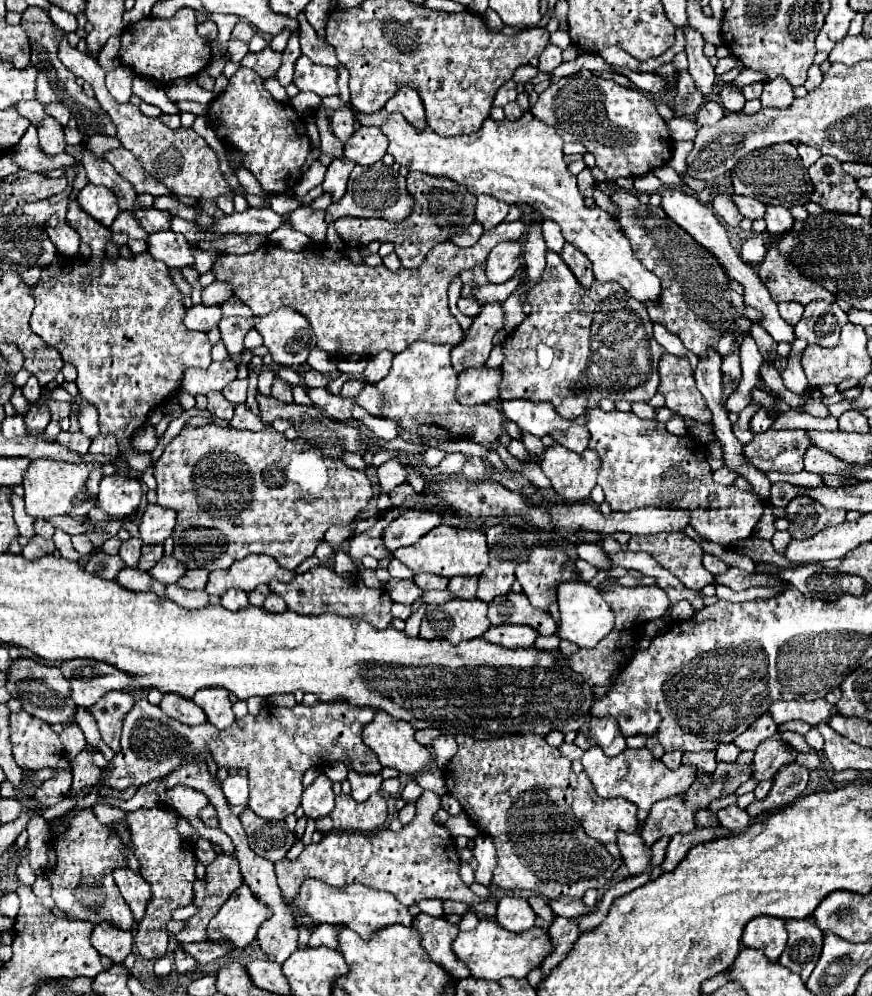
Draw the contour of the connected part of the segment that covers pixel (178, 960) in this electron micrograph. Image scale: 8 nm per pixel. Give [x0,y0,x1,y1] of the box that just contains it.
[174,945,198,975]

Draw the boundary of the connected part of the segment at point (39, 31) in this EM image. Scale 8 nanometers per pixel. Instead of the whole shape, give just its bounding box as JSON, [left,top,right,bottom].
[22,7,114,137]

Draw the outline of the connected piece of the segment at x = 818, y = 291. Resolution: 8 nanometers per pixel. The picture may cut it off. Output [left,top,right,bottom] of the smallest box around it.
[756,237,834,305]

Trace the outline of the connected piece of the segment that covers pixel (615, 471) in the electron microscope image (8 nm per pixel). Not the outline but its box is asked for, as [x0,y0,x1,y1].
[588,407,762,549]

